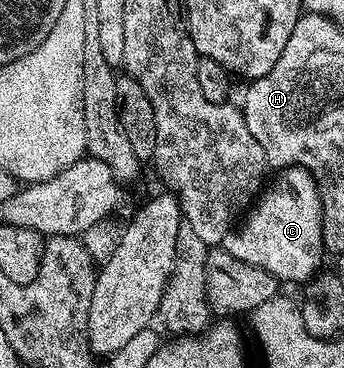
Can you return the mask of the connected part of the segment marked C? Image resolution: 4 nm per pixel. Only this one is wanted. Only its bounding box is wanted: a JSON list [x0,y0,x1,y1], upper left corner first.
[222,167,326,285]

